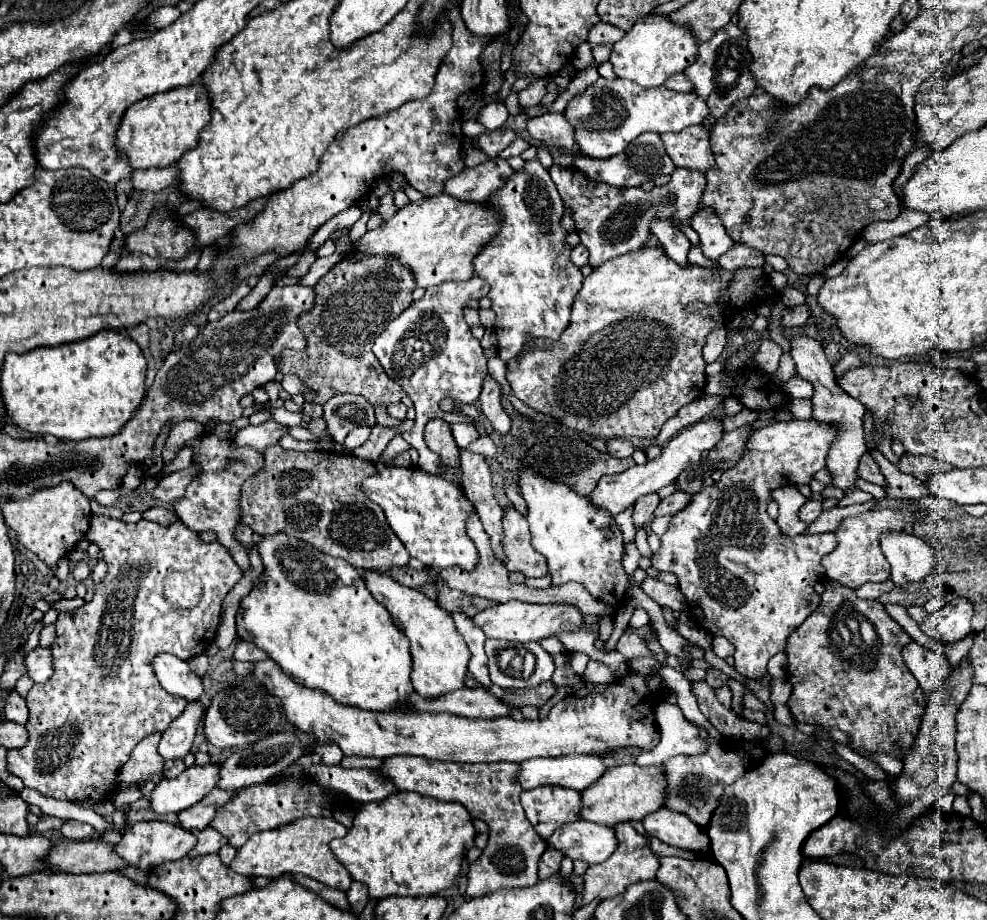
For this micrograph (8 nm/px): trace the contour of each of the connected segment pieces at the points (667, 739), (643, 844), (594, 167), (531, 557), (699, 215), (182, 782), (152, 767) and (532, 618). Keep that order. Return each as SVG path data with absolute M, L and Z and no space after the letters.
M658 704L656 720L662 740L656 748L652 748L652 752L640 752L636 764L656 766L678 754L698 756L706 752L706 740L700 738L700 730L684 718L676 704Z
M620 822L616 824L616 838L618 838L618 848L616 852L600 862L600 864L592 864L588 866L586 874L584 874L584 898L582 904L592 902L594 898L610 898L610 896L618 896L624 894L624 890L630 884L636 882L644 882L644 880L654 880L656 878L656 870L658 870L658 856L650 850L650 840L642 834L638 834L630 822Z
M648 132L648 134L640 134L622 154L612 156L608 160L592 160L588 156L576 154L574 168L578 168L580 172L584 172L588 178L592 178L596 182L606 182L610 186L640 186L640 184L644 184L648 180L654 180L656 176L672 174L676 166L670 160L670 156L666 154L660 136Z
M508 506L508 510L504 512L504 550L508 556L506 568L510 572L518 570L526 576L538 578L548 574L548 566L546 558L532 548L530 538L532 536L526 518L518 514L512 506Z
M712 208L698 210L690 218L690 226L696 230L700 238L700 248L710 260L718 260L734 244L734 240L724 232L724 226L720 224L720 218Z
M220 762L190 766L180 776L160 780L152 792L152 810L158 814L182 812L208 796L220 778Z
M154 734L150 738L144 738L132 750L130 760L124 764L124 768L120 772L120 778L122 778L120 788L128 788L146 776L162 774L164 758L158 752L158 742L160 742L160 734Z
M506 602L486 608L484 612L478 612L474 616L476 626L480 626L486 632L486 638L500 638L510 642L538 642L550 636L556 636L558 632L576 632L580 630L584 618L582 612L570 604L528 604L528 602Z

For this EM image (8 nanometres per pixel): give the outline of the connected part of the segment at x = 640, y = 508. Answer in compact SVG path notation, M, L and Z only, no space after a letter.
M656 492L644 494L640 500L636 500L636 504L634 504L634 524L642 526L642 528L648 526L648 522L654 516L654 510L656 510L658 502L660 502L660 496Z

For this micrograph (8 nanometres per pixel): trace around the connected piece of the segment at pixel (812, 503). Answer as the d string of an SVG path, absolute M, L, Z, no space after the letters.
M808 500L808 502L800 508L800 512L798 512L798 516L800 516L800 520L802 520L804 524L812 524L820 514L822 514L822 502L818 502L818 500Z

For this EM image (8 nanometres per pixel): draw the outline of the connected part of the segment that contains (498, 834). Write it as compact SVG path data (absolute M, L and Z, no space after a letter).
M392 756L386 758L380 766L380 774L396 786L398 792L420 792L424 796L432 796L446 802L462 802L466 810L472 814L472 818L482 818L490 826L490 838L488 846L484 848L482 856L470 864L468 870L468 898L478 898L490 892L496 892L500 888L526 888L538 882L538 860L542 852L548 848L548 842L540 836L536 836L536 830L532 824L528 824L528 818L524 814L524 808L520 804L520 782L518 782L520 764L452 764L452 762L438 762L428 758L414 758L414 756Z

